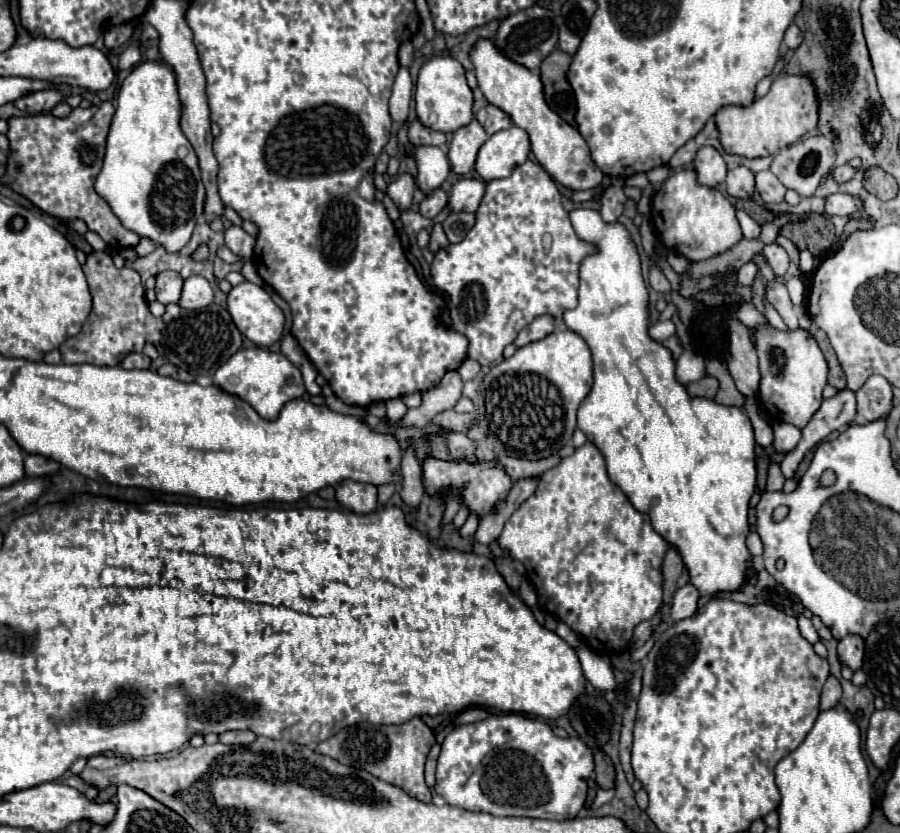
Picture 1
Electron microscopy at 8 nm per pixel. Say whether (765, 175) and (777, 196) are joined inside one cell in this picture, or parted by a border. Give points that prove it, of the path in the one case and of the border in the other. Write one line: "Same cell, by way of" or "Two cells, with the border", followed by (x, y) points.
Same cell, by way of (769, 188)

